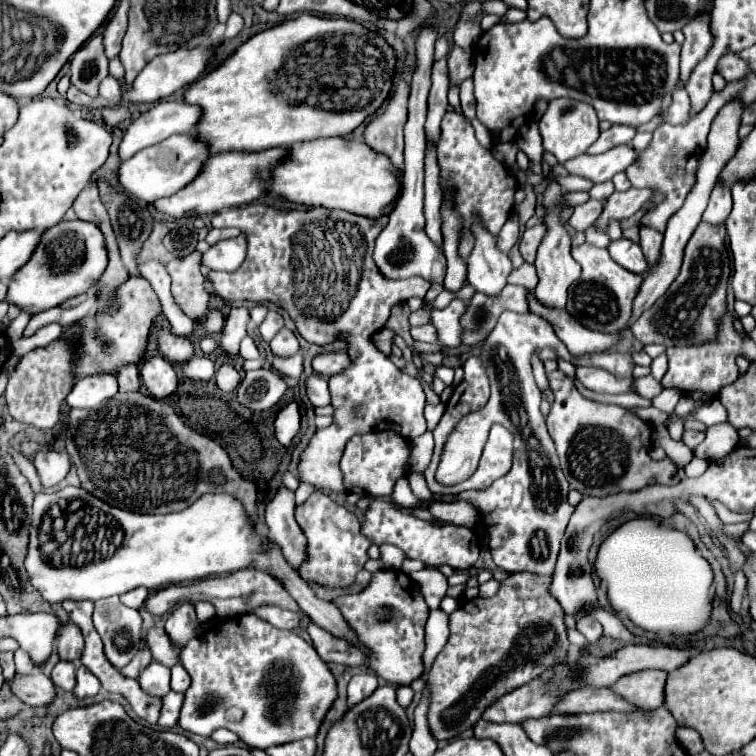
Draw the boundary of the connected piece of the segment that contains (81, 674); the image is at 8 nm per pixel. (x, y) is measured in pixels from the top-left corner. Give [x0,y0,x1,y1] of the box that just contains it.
[74,667,100,699]

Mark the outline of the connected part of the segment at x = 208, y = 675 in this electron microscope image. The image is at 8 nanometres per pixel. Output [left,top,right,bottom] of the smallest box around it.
[178,613,336,749]

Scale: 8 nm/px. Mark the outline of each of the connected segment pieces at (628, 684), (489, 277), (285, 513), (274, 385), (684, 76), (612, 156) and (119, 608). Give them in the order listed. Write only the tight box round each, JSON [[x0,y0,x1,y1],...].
[[612,669,666,709],[468,215,512,295],[266,487,306,569],[236,367,286,411],[680,11,712,83],[564,145,636,183],[94,597,142,667]]

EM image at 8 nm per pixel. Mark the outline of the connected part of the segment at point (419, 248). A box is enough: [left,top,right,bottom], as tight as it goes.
[374,25,446,283]

